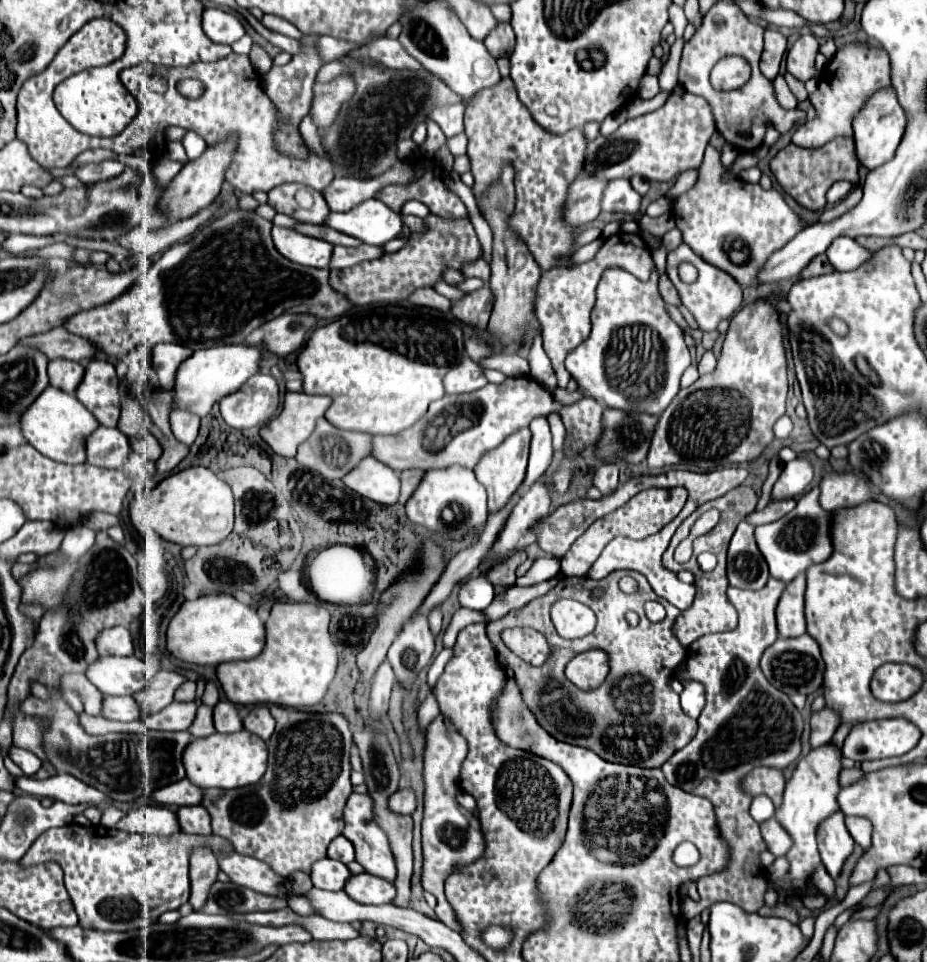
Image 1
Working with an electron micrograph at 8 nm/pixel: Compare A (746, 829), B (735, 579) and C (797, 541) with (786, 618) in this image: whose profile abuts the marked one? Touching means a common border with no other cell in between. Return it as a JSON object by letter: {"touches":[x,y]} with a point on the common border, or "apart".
{"A":{"touches":[775,611]},"B":"apart","C":{"touches":[795,576]}}

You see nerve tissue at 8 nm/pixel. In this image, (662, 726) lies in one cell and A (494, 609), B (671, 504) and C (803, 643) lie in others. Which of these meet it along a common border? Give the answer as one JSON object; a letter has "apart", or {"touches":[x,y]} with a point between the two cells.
{"A":{"touches":[526,603]},"B":{"touches":[574,576]},"C":"apart"}

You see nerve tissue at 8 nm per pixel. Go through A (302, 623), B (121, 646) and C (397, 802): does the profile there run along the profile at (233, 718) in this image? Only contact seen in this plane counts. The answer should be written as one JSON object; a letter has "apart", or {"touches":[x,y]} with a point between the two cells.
{"A":{"touches":[231,701]},"B":"apart","C":"apart"}

